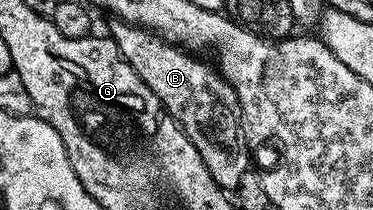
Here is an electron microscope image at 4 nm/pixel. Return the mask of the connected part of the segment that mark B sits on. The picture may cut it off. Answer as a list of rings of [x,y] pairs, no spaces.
[[[114,21],[111,37],[119,52],[135,68],[135,72],[155,92],[161,106],[172,114],[183,133],[195,144],[207,172],[226,192],[236,191],[243,172],[251,169],[251,151],[243,133],[241,109],[237,107],[237,97],[226,78],[212,65],[200,62],[196,53],[190,52],[161,38],[143,26],[133,26],[129,22]]]

